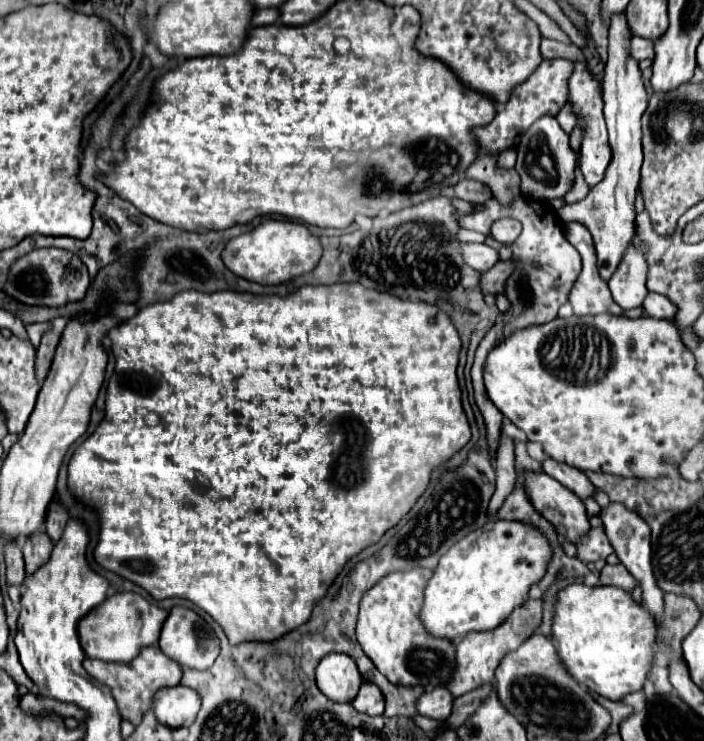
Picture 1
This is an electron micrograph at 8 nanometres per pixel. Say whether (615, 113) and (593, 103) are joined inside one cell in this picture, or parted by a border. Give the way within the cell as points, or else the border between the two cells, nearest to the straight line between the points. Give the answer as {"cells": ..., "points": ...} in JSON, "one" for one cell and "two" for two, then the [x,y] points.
{"cells":"two","points":[[590,188],[593,188],[604,179],[606,168],[611,160],[601,80]]}

